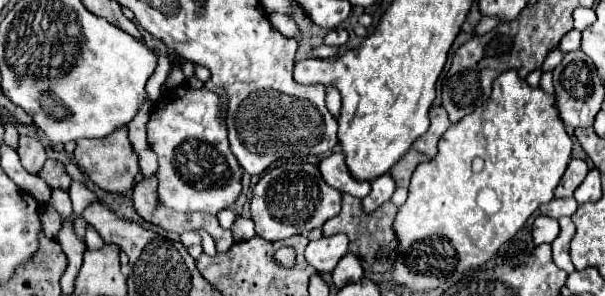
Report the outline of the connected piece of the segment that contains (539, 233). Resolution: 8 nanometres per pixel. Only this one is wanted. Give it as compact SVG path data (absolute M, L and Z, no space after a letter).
M539 215L535 219L535 223L533 223L533 241L535 241L535 245L551 243L557 235L559 235L557 219L551 219L551 217L545 217L545 215Z

